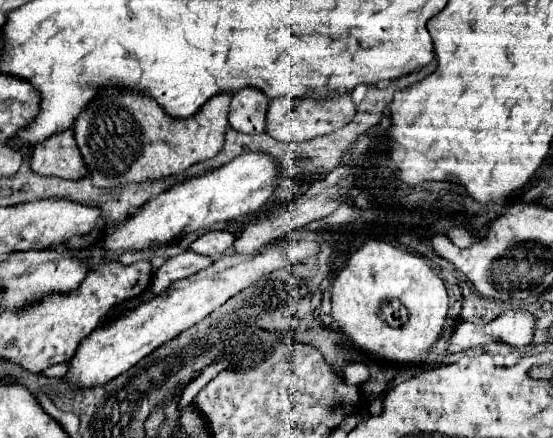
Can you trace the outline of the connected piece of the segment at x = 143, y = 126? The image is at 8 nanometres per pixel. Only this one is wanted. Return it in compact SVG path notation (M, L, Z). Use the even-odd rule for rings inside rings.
M109 86L101 88L75 118L75 140L95 186L121 186L147 178L157 180L209 160L223 148L229 128L229 102L231 94L219 92L193 116L173 118L145 92Z

